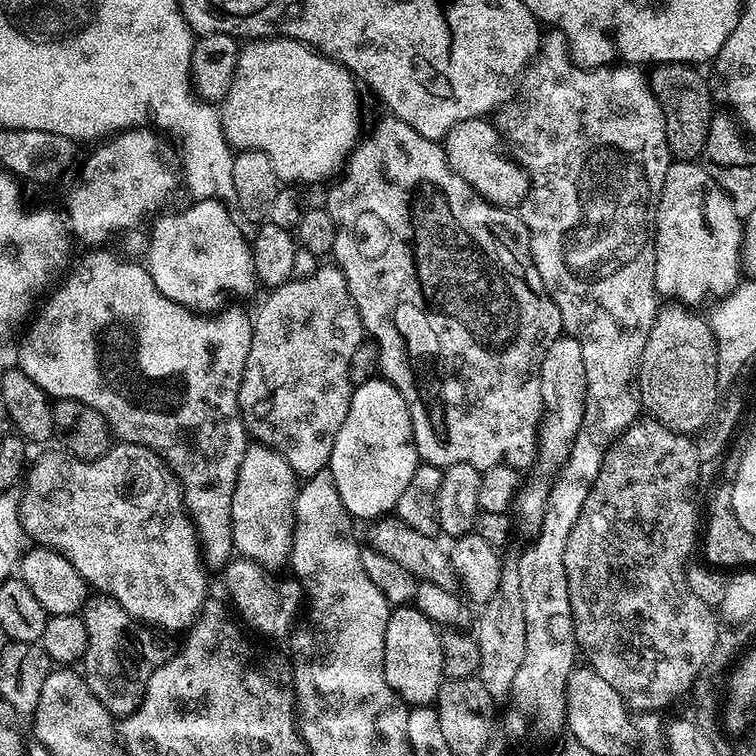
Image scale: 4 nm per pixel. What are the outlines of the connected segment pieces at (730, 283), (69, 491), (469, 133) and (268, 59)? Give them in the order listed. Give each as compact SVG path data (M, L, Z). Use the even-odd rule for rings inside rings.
M673 162L666 170L662 194L656 211L656 261L654 282L661 297L673 296L673 301L684 306L700 304L711 296L725 298L735 291L742 280L742 253L744 250L744 225L742 217L734 210L732 200L721 190L718 182L706 174L696 162Z
M113 443L110 451L97 460L78 460L71 454L60 452L46 453L33 468L31 465L30 473L27 475L26 485L28 484L28 486L23 487L20 508L21 524L27 539L35 542L39 547L52 548L58 554L62 554L68 559L70 566L74 566L74 570L78 570L78 574L82 574L85 582L97 593L117 600L122 606L122 610L126 610L126 614L130 614L149 629L161 628L164 632L181 631L180 633L183 633L191 628L200 612L200 607L210 596L207 576L209 573L206 571L200 538L196 534L196 525L192 523L192 518L188 515L188 507L184 504L184 489L180 485L180 479L173 474L172 467L157 452L152 452L141 444Z
M470 118L466 122L458 122L454 130L450 130L442 141L442 147L448 166L456 174L478 193L483 200L489 200L492 204L497 204L499 208L509 210L519 209L532 190L532 179L528 176L527 169L520 163L519 159L508 157L509 149L506 147L506 140L499 127L488 118Z
M283 38L253 40L243 45L234 72L234 82L222 101L224 133L233 149L264 152L274 165L276 177L282 182L309 186L332 171L335 173L361 139L360 96L356 88L358 84L352 73L307 44Z

